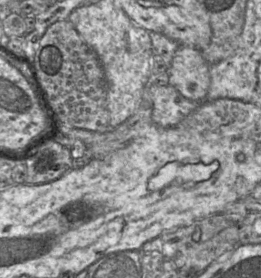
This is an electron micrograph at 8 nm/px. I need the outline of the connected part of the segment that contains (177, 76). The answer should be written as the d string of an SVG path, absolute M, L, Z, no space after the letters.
M180 45L168 67L169 85L185 98L203 100L210 88L210 64L201 50Z

